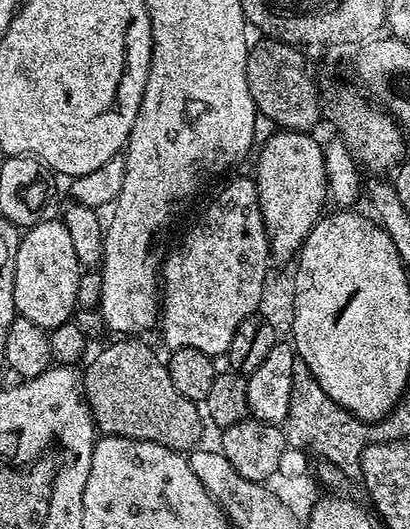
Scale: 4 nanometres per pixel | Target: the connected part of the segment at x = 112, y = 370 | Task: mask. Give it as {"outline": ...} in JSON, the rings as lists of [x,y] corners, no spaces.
{"outline":[[[116,339],[113,345],[106,346],[85,369],[82,369],[84,402],[92,413],[97,430],[104,435],[149,441],[177,451],[191,451],[197,448],[201,444],[200,417],[202,421],[197,402],[186,399],[186,395],[178,395],[174,383],[170,383],[167,364],[163,360],[159,361],[142,342],[136,340],[140,339]]]}

